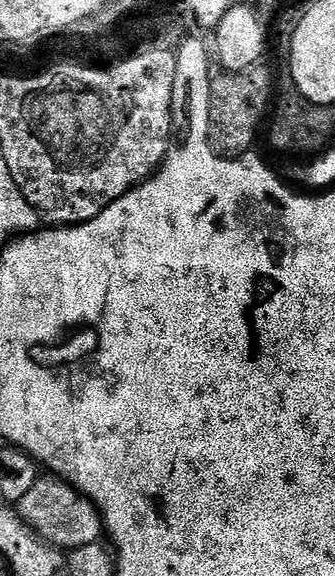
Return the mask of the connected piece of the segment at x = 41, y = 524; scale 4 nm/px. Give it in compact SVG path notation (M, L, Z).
M40 476L36 484L32 484L28 496L17 502L16 513L42 541L63 552L84 548L84 544L99 541L104 534L97 506L57 476Z

